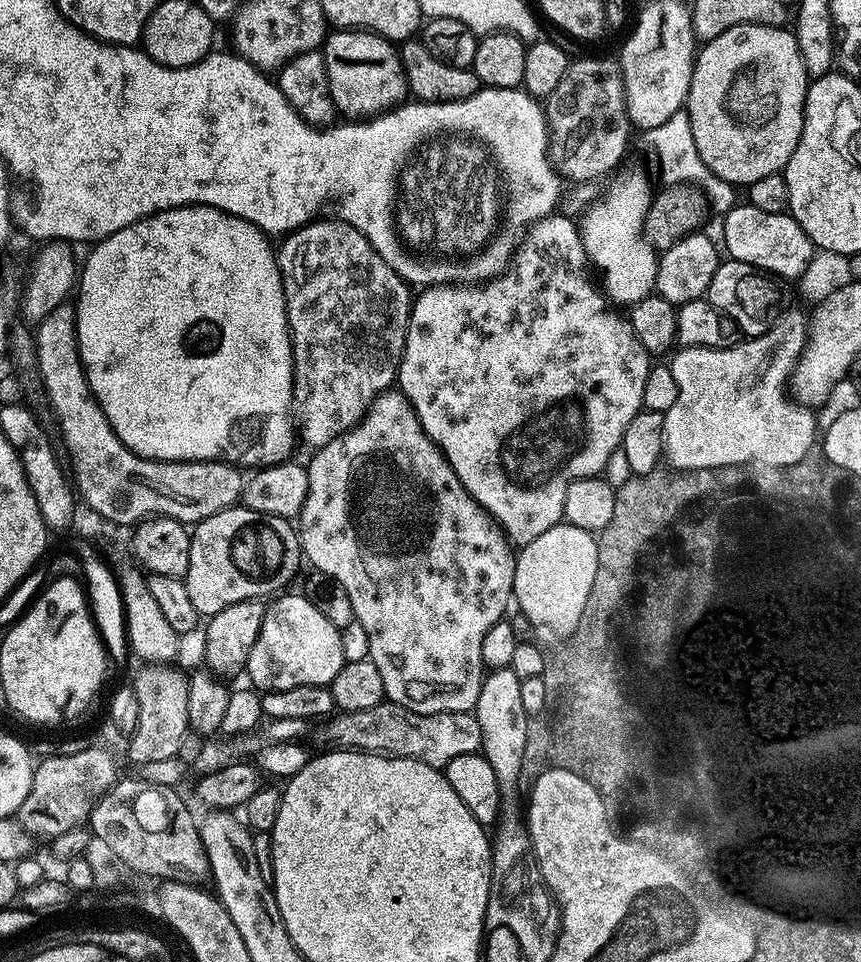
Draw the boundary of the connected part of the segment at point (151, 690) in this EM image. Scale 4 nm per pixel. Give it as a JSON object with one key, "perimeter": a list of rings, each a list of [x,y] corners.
{"perimeter":[[[144,666],[136,676],[134,687],[138,694],[138,726],[131,733],[128,756],[136,764],[160,764],[163,760],[179,757],[180,747],[188,727],[188,676],[180,672],[167,672],[164,666]]]}

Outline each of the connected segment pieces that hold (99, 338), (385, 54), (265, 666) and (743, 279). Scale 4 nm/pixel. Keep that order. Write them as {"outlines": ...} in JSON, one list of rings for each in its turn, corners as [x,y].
{"outlines":[[[[188,204],[184,208],[171,208],[165,212],[155,212],[152,216],[142,218],[114,235],[107,236],[105,240],[97,240],[91,245],[92,253],[83,257],[82,267],[78,272],[78,291],[74,296],[76,309],[76,345],[80,351],[80,361],[84,367],[84,377],[92,391],[92,396],[98,406],[106,414],[114,434],[136,456],[145,456],[147,460],[223,460],[225,462],[240,462],[243,456],[257,460],[257,465],[282,464],[289,459],[292,452],[292,436],[294,440],[294,426],[290,421],[290,407],[292,401],[292,339],[288,333],[288,315],[286,314],[286,298],[280,277],[280,261],[274,248],[268,245],[269,237],[260,231],[258,226],[238,218],[234,214],[226,214],[217,208],[202,206],[201,204]]],[[[336,30],[325,39],[322,51],[337,113],[345,112],[348,118],[371,118],[397,107],[409,95],[400,54],[393,41],[375,32]]],[[[283,596],[267,605],[254,650],[250,650],[246,673],[252,679],[249,680],[251,687],[273,692],[290,690],[290,686],[331,685],[338,670],[342,670],[346,663],[340,629],[334,626],[334,622],[329,622],[307,596]]],[[[728,258],[718,266],[718,270],[714,270],[714,278],[710,278],[706,298],[719,312],[729,316],[745,337],[751,338],[771,330],[772,323],[780,316],[782,303],[780,304],[779,286],[781,287],[769,273],[746,262]]]]}

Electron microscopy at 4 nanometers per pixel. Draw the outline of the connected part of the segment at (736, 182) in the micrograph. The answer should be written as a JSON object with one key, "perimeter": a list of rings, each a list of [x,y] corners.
{"perimeter":[[[743,24],[722,30],[696,53],[686,111],[702,162],[733,186],[747,186],[775,172],[783,173],[802,138],[804,103],[810,77],[798,50],[795,31],[765,24]]]}

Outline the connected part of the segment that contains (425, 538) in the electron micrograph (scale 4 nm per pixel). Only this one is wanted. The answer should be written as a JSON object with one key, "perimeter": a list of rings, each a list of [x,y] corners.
{"perimeter":[[[389,390],[379,396],[375,403],[372,404],[371,410],[364,416],[364,419],[360,421],[356,427],[352,428],[349,432],[344,432],[330,442],[326,447],[319,449],[315,453],[316,456],[312,461],[307,461],[306,467],[308,469],[308,494],[307,500],[302,506],[298,517],[298,535],[300,538],[300,547],[302,549],[302,556],[305,561],[308,560],[312,563],[311,567],[318,572],[325,572],[325,574],[331,578],[331,580],[337,580],[344,590],[350,594],[350,604],[354,606],[354,614],[356,615],[356,621],[366,629],[366,638],[370,638],[370,654],[368,659],[374,662],[374,666],[378,666],[378,672],[382,674],[382,686],[384,687],[385,697],[391,703],[398,706],[406,706],[406,710],[414,710],[418,714],[442,714],[443,712],[472,712],[475,709],[478,698],[486,690],[486,684],[484,684],[484,672],[486,673],[486,665],[484,663],[484,655],[482,654],[482,646],[484,645],[484,639],[490,629],[499,622],[499,620],[505,619],[506,613],[504,612],[513,603],[514,597],[512,594],[512,587],[514,586],[514,570],[516,569],[516,552],[509,544],[507,537],[499,528],[499,525],[491,516],[485,512],[484,507],[478,503],[477,500],[471,496],[466,490],[466,486],[462,486],[462,482],[458,478],[458,474],[454,474],[454,470],[450,466],[450,462],[440,452],[440,447],[433,442],[432,439],[426,434],[426,430],[422,426],[422,422],[416,417],[416,411],[414,406],[406,399],[404,393],[399,390]]]}

